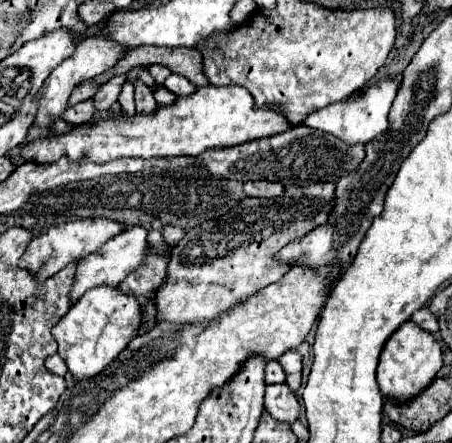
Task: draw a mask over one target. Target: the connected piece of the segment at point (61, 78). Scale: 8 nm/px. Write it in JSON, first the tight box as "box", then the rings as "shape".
{"box":[34,32,126,130],"shape":[[[102,32],[86,38],[84,42],[80,42],[76,54],[68,60],[64,60],[52,74],[50,78],[46,80],[46,86],[42,88],[42,94],[38,94],[38,110],[36,110],[36,118],[34,118],[34,126],[42,128],[42,130],[50,130],[54,126],[54,122],[58,118],[62,118],[62,114],[66,112],[68,108],[68,98],[72,94],[72,90],[84,82],[84,80],[90,80],[98,74],[102,74],[104,70],[108,70],[110,66],[114,66],[118,62],[118,58],[126,52],[126,48],[122,46],[116,46],[112,40],[104,38]]]}

